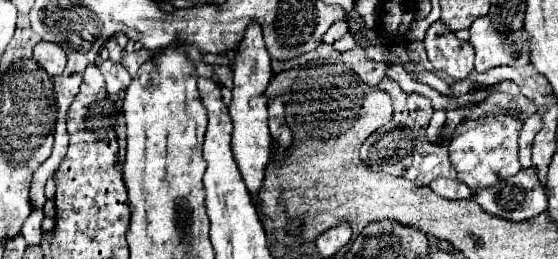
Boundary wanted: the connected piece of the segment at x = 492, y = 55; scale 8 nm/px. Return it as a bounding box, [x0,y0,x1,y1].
[468,17,530,73]

